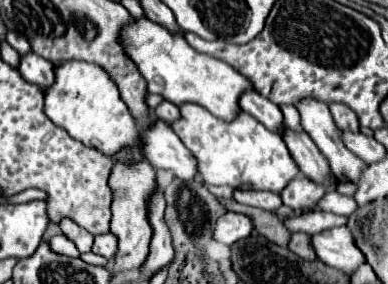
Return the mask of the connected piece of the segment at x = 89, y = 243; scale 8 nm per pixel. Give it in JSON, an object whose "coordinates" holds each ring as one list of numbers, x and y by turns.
{"coordinates":[[63,219,59,227,61,227,63,235,69,237,69,239,77,245,77,249,79,249,81,253,91,251,91,247,93,247,93,235,89,235,85,229,81,229,79,225,75,225,71,219]]}

